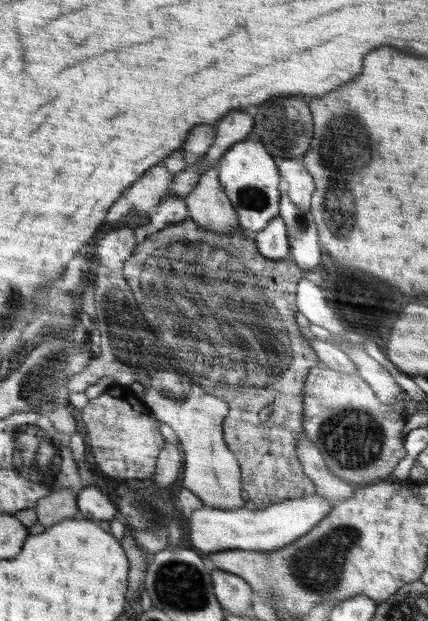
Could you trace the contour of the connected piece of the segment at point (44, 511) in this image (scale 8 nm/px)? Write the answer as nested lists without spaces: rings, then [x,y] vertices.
[[[60,488],[40,498],[34,507],[38,522],[47,528],[65,519],[78,518],[80,510],[77,508],[76,497],[75,490]]]

